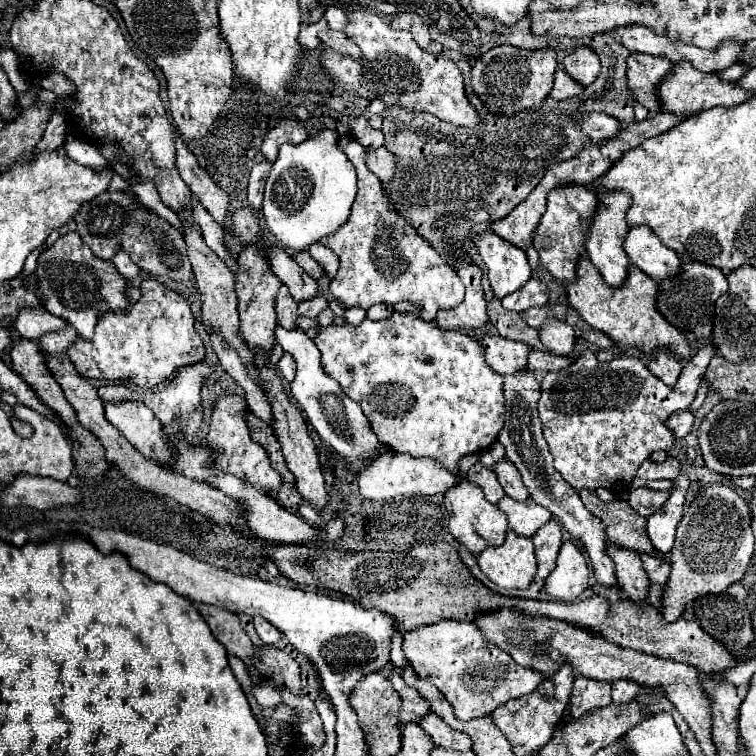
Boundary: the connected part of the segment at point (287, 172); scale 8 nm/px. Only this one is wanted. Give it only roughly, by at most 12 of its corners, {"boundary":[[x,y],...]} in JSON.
{"boundary":[[324,129],[284,143],[264,193],[278,245],[338,231],[356,169]]}

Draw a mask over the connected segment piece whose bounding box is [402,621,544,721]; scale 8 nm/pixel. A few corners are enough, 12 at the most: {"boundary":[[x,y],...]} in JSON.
{"boundary":[[472,623],[404,635],[414,671],[460,721],[532,693],[542,673],[518,665]]}

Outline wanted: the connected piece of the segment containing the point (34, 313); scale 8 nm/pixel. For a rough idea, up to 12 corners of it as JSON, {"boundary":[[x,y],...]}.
{"boundary":[[22,309],[14,327],[24,339],[68,327],[44,309]]}

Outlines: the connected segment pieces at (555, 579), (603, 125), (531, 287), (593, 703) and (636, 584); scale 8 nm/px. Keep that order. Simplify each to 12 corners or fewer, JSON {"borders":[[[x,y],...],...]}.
{"borders":[[[572,541],[544,581],[556,601],[576,601],[588,587],[588,565]],[[584,113],[580,127],[594,143],[610,141],[622,123],[604,113]],[[532,277],[502,299],[504,309],[522,313],[548,303],[548,287]],[[576,677],[570,715],[610,705],[610,683]],[[608,545],[616,577],[636,605],[648,605],[650,581],[636,551]]]}

